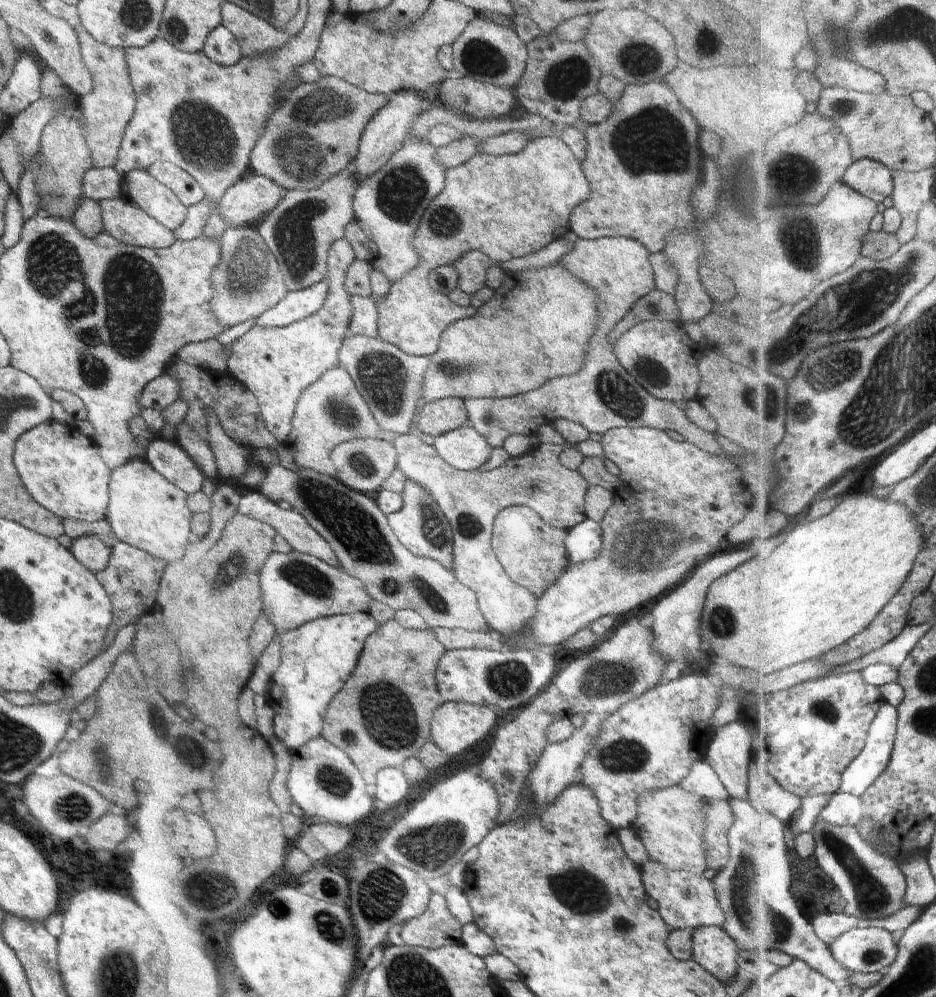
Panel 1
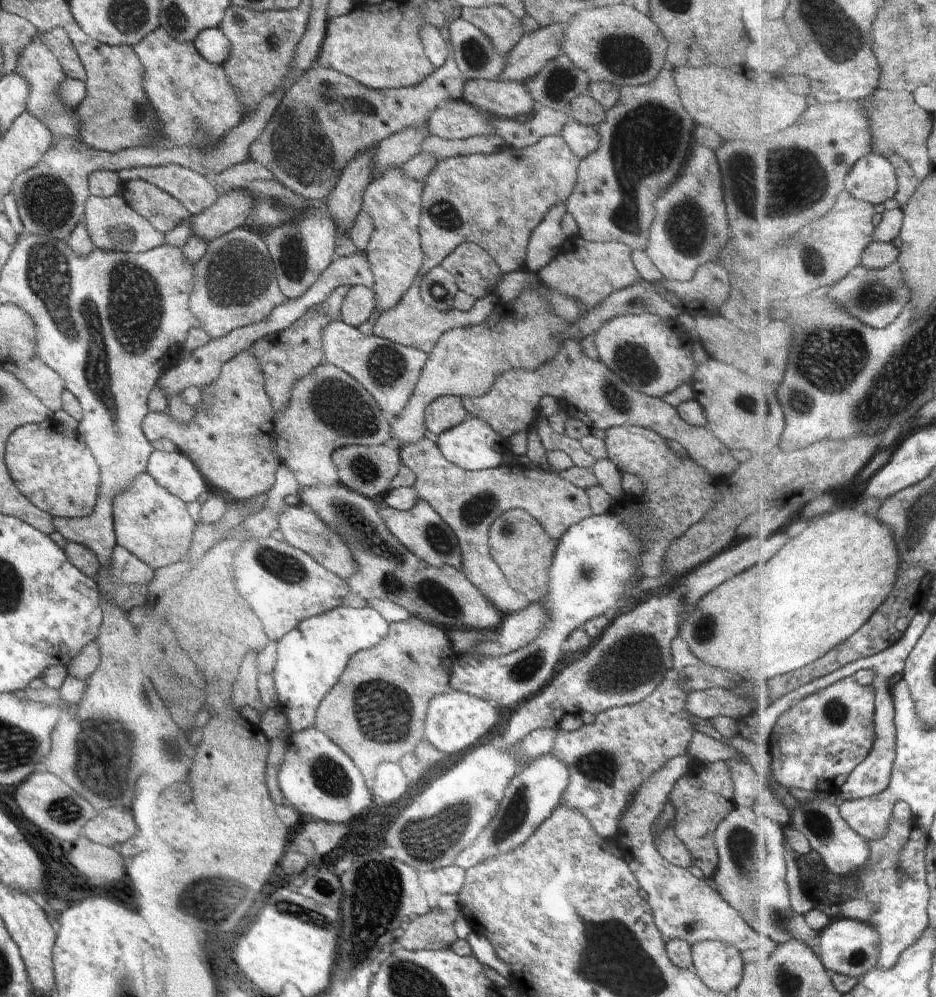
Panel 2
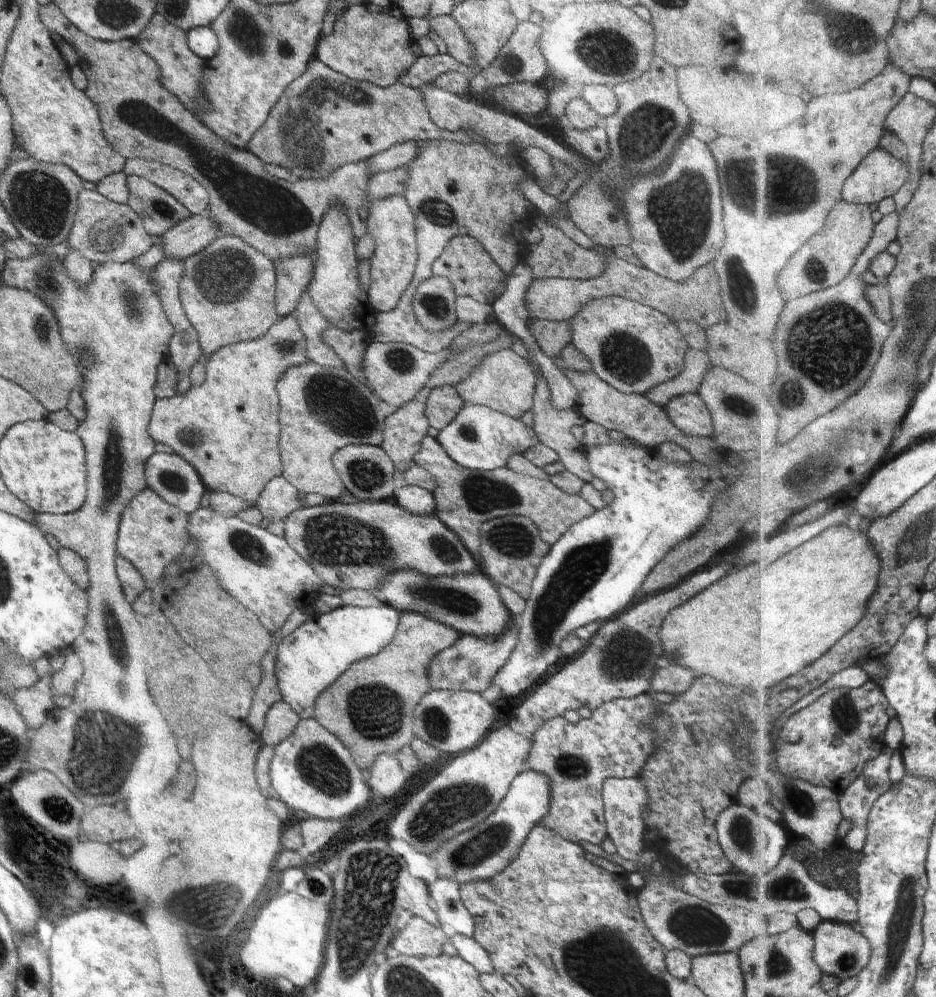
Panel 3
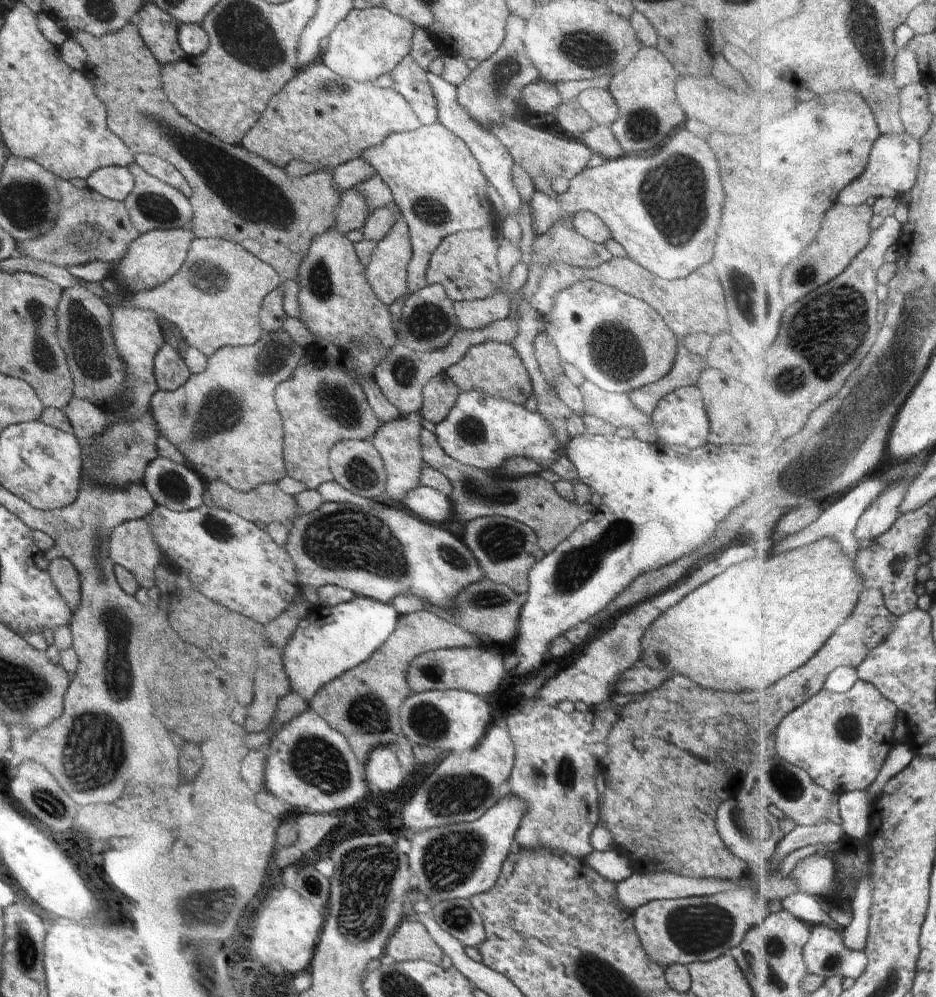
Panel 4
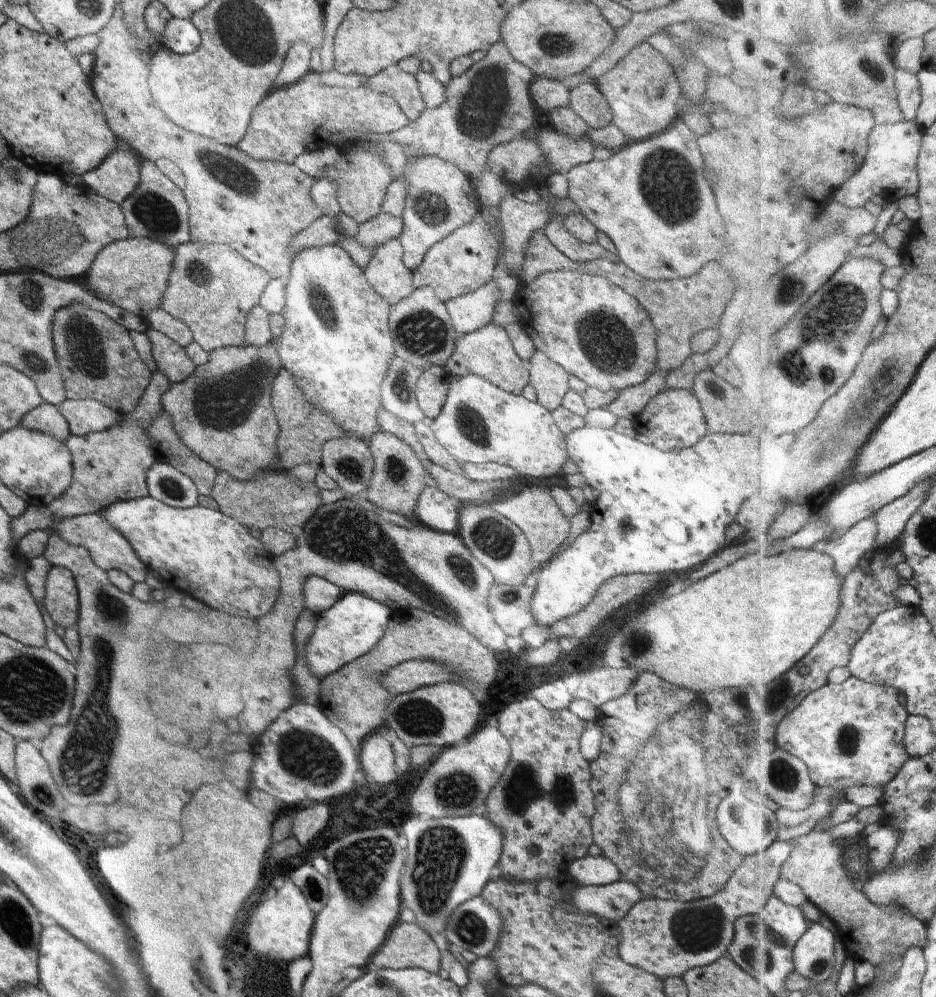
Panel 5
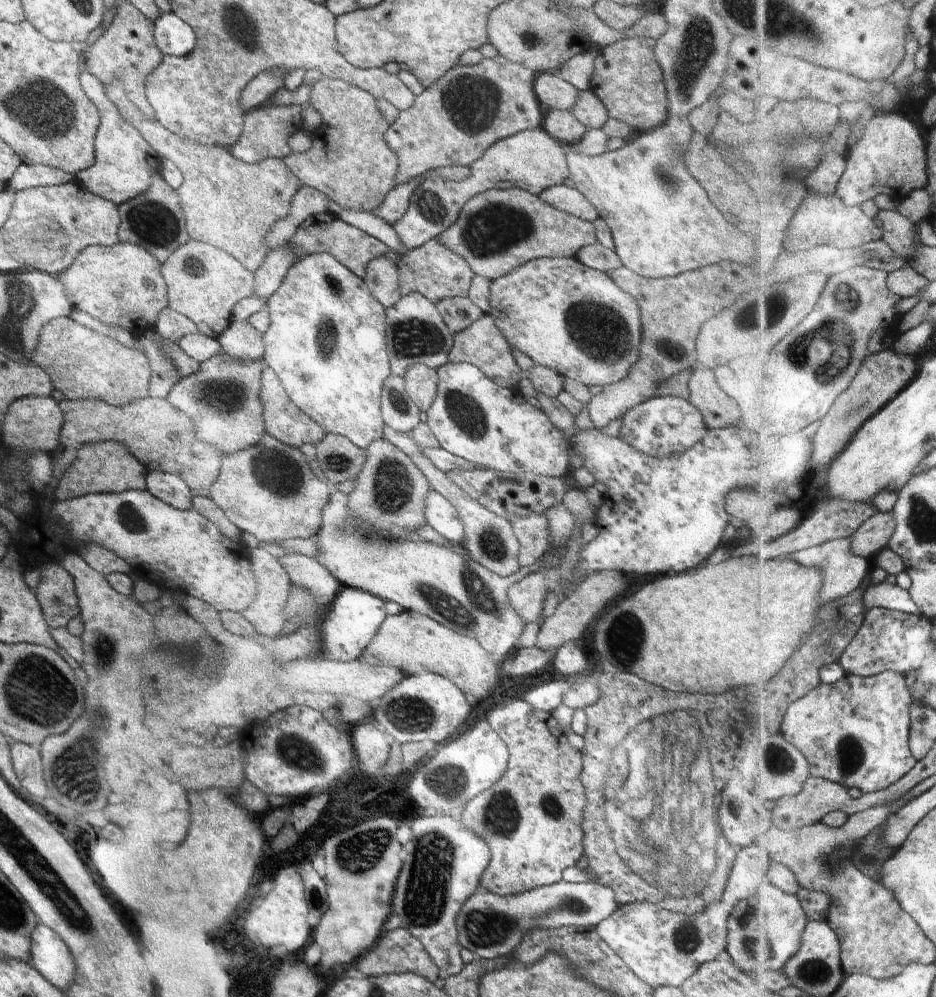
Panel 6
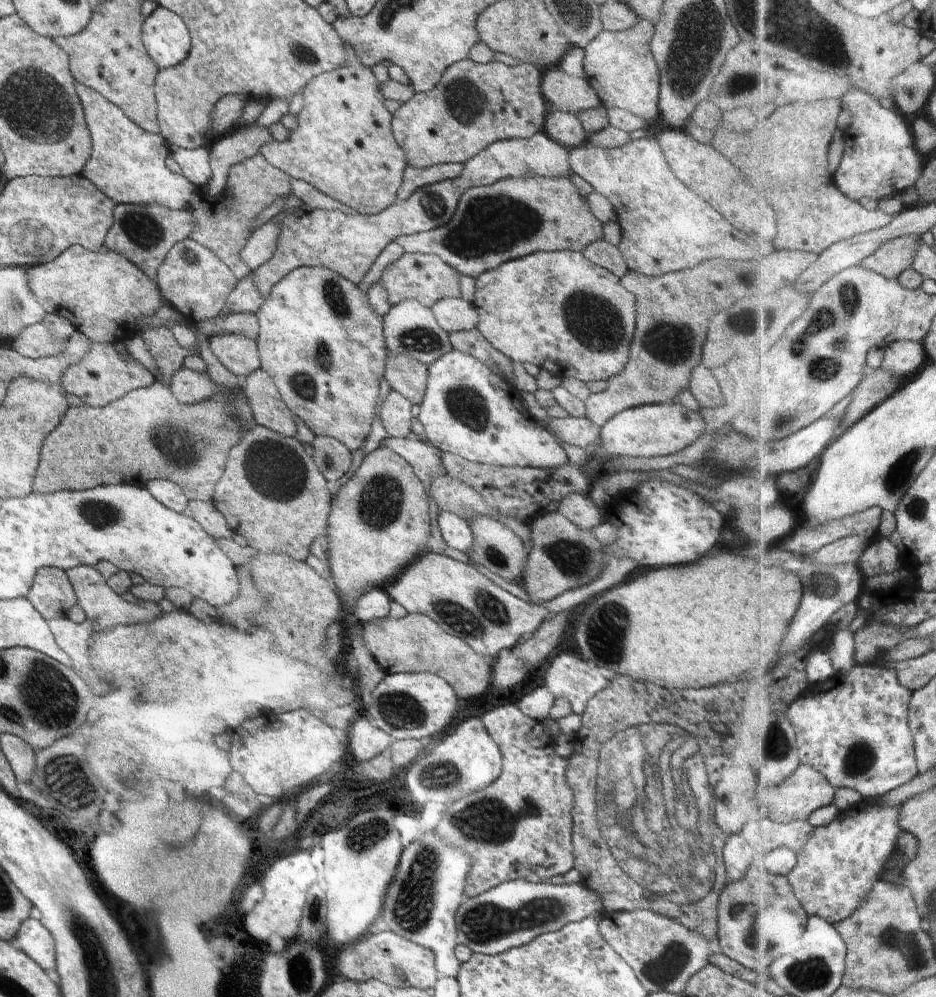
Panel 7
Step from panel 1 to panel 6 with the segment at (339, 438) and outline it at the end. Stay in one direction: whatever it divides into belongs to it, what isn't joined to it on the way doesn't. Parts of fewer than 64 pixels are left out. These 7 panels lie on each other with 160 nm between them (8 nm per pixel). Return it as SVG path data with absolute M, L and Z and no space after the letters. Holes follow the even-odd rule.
M266 363L262 367L259 395L264 409L265 432L272 438L279 440L282 444L287 444L289 447L299 449L303 444L315 446L317 442L320 442L325 437L324 428L295 406L276 373Z

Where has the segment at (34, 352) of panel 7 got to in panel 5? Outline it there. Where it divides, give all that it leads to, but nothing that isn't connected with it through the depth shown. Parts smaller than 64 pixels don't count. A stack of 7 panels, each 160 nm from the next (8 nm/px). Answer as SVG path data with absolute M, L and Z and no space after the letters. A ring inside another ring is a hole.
M70 304L55 312L52 342L67 399L93 399L122 415L136 410L153 373L140 360L126 328L84 304Z

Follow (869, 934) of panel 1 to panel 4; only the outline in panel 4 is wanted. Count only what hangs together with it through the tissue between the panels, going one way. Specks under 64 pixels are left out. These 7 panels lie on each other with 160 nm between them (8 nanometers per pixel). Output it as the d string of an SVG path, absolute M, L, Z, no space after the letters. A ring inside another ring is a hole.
M820 925L813 928L813 938L806 945L805 957L810 970L825 979L850 977L860 979L869 968L869 953L846 944L836 929Z

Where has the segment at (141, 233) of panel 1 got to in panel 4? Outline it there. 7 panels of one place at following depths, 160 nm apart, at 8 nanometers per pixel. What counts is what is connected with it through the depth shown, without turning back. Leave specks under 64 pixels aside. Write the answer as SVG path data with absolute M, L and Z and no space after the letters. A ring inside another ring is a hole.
M58 178L56 182L59 188L59 197L61 198L61 212L55 227L44 236L31 241L17 242L16 256L26 255L36 262L50 263L64 268L68 265L88 264L98 260L105 263L116 263L125 257L130 243L134 242L141 234L137 231L137 228L134 228L123 201L113 201L88 186L79 189L71 181L64 179Z

